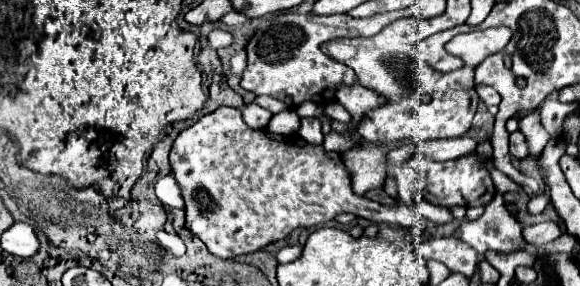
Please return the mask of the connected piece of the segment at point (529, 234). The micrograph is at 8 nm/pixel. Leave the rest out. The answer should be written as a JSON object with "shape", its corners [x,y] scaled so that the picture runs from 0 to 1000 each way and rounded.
{"shape":[[[941,769],[934,783],[924,783],[924,790],[907,790],[900,804],[903,818],[903,839],[910,853],[941,853],[952,836],[959,836],[967,822],[964,776],[957,769]]]}

